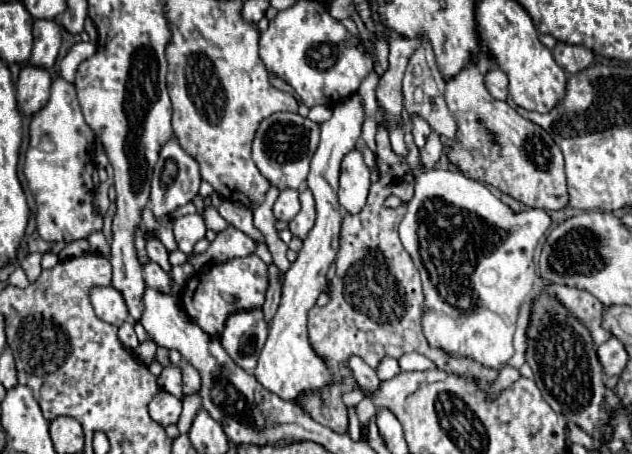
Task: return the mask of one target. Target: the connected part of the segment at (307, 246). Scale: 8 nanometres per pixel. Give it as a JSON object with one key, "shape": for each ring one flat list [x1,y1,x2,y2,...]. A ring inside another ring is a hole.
{"shape":[[351,94,345,100,337,102,333,108,333,116,321,124,321,140,315,156,311,158,311,172,307,176,307,188,311,190,315,204,317,204,317,220,309,236,303,240,303,248,297,260,291,264,289,272,285,274,283,296,279,310,269,324,269,338,265,348,261,350,255,378,271,392,281,396,283,400,295,400,305,390,323,388,331,384,331,374,323,360,313,352,307,340,307,312,315,306,319,294,327,288,327,270,337,256,339,250,339,232,341,232,341,210,337,202,339,190,339,172,343,156,357,148,357,140,361,138,363,128,363,102,359,94]]}

